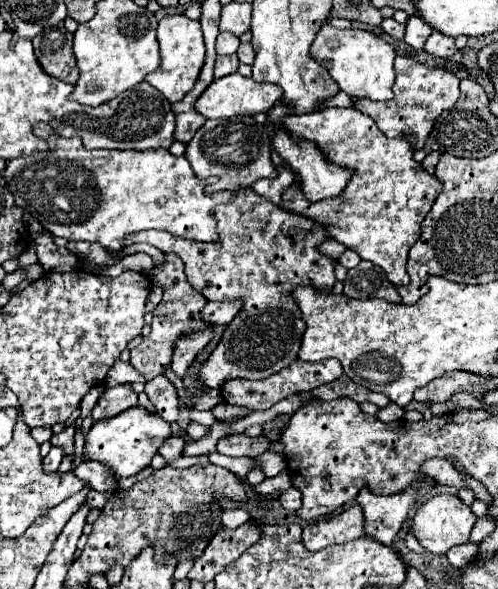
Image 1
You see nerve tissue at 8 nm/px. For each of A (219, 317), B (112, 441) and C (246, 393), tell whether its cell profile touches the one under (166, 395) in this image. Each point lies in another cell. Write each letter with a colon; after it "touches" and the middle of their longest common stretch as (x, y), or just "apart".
A: apart
B: touches (162, 417)
C: apart

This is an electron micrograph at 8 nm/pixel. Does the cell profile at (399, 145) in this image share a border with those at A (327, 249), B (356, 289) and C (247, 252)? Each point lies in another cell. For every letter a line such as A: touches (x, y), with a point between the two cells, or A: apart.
A: touches (337, 240)
B: touches (381, 269)
C: touches (305, 217)

